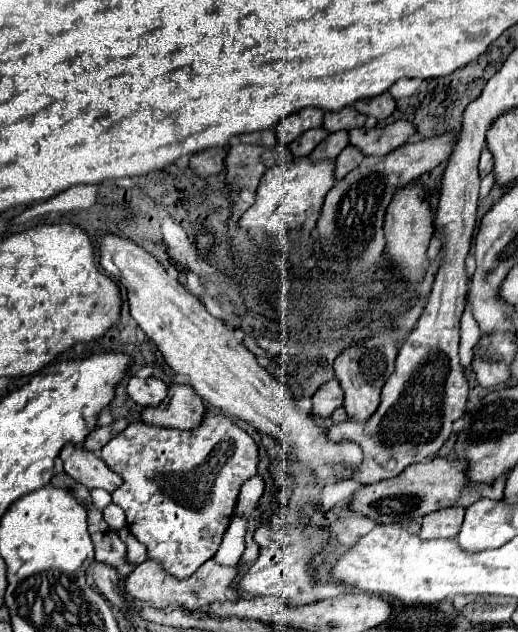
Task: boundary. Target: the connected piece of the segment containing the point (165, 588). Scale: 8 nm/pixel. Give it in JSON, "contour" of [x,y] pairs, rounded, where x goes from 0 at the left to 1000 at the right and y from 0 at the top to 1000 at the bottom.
{"contour":[[[280,886],[276,892],[268,892],[261,899],[257,908],[245,911],[241,918],[241,937],[257,946],[257,949],[272,949],[272,953],[288,953],[299,962],[319,962],[326,956],[353,956],[365,965],[392,965],[396,959],[407,959],[411,953],[434,953],[434,949],[458,949],[461,937],[450,930],[450,918],[458,911],[461,899],[458,896],[427,896],[415,886],[400,886],[373,911],[346,918],[330,908],[322,908],[311,899],[311,889],[303,886]]]}

